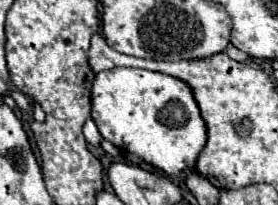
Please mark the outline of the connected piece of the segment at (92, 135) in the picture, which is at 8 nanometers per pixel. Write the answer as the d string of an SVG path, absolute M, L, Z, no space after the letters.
M88 120L84 124L84 136L86 136L88 144L92 144L94 148L98 148L100 142L102 142L102 136L100 136L100 132L98 132L98 128L96 128L96 124L92 120Z

